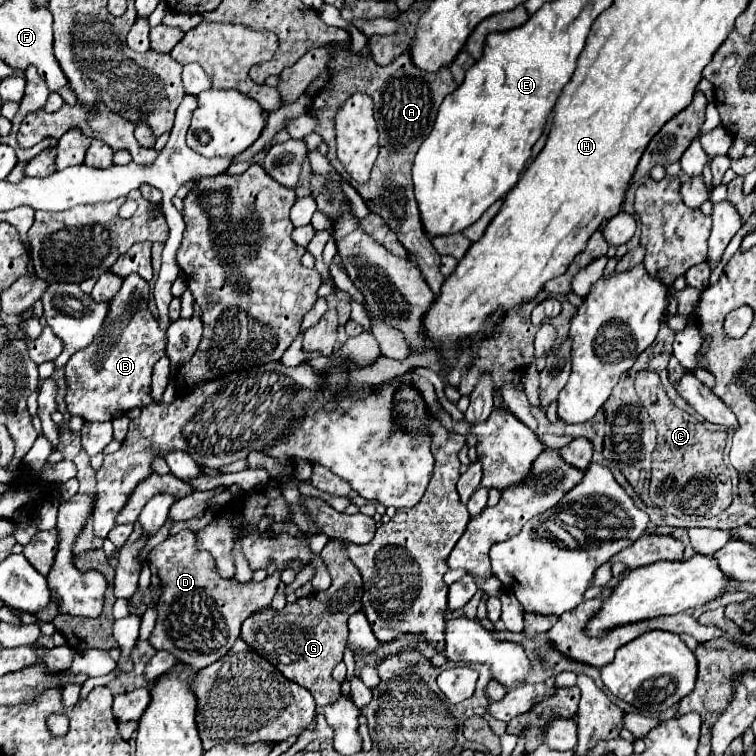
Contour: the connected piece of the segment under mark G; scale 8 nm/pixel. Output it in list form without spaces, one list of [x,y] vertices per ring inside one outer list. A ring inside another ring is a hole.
[[[329,539],[321,551],[321,559],[325,561],[333,585],[327,591],[313,593],[307,599],[295,601],[283,613],[273,609],[265,609],[261,613],[251,615],[245,619],[241,627],[241,639],[253,647],[261,657],[273,663],[289,681],[305,687],[317,701],[317,707],[331,705],[341,695],[341,683],[331,677],[331,671],[337,663],[343,661],[345,651],[345,637],[347,637],[347,619],[361,611],[361,595],[363,595],[363,581],[359,569],[347,557],[347,549],[343,547],[341,539]]]

